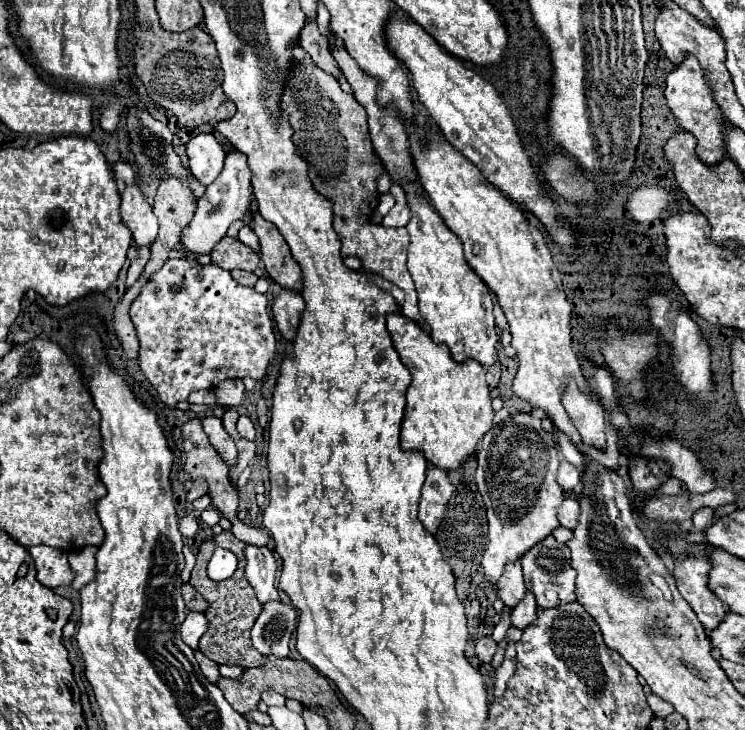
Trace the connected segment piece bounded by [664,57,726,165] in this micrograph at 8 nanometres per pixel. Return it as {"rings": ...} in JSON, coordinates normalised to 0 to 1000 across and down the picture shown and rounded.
{"rings":[[[921,78],[918,89],[910,89],[894,108],[894,138],[897,147],[902,152],[902,158],[910,163],[913,174],[923,182],[929,182],[937,193],[937,215],[948,223],[948,226],[961,226],[961,221],[966,221],[966,215],[972,215],[974,204],[972,204],[972,155],[966,149],[966,144],[958,138],[956,133],[956,122],[950,116],[950,108],[945,105],[945,97],[937,86],[934,78]]]}

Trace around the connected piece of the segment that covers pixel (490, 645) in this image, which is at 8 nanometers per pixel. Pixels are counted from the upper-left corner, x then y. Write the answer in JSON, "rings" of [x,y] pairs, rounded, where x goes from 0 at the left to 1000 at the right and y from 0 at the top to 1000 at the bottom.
{"rings":[[[647,873],[639,878],[639,900],[647,905],[647,908],[658,908],[663,895],[666,895],[666,878],[660,873]]]}

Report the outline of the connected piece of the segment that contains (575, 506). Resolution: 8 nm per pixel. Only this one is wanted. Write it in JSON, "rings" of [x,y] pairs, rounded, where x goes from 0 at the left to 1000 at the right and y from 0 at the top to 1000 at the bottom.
{"rings":[[[761,682],[748,699],[748,710],[752,719],[765,726],[774,719],[774,708],[779,701],[776,686]]]}

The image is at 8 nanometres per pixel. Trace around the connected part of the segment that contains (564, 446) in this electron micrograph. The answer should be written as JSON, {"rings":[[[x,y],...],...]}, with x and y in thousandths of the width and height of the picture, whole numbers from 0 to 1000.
{"rings":[[[745,582],[744,586],[746,588],[745,595],[749,597],[753,623],[776,642],[780,655],[784,653],[784,645],[787,644],[787,632],[784,626],[753,589]]]}

